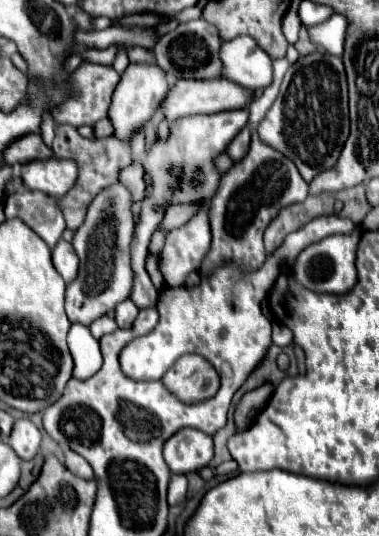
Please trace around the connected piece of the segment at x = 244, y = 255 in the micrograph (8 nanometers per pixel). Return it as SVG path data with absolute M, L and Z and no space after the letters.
M286 58L274 60L272 84L264 90L264 94L260 98L256 98L248 106L248 110L250 110L248 122L250 122L250 128L252 128L252 144L250 144L248 154L240 162L234 162L234 166L222 176L220 188L214 194L212 204L208 206L212 248L202 262L202 268L200 268L202 276L206 276L206 272L214 270L216 266L220 266L228 260L234 260L248 270L260 268L266 260L266 252L264 252L264 244L262 244L262 234L264 234L266 226L270 224L272 218L278 216L278 212L284 206L290 206L294 202L302 202L308 196L308 184L302 180L294 162L290 158L282 156L282 152L264 144L258 138L258 130L256 130L258 124L262 122L262 116L266 116L266 112L274 104L274 100L278 96L280 82L282 82L288 68L290 68L290 64L288 64Z

